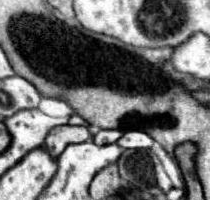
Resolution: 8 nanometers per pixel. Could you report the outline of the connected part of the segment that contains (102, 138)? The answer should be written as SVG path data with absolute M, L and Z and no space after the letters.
M99 130L95 136L93 136L93 142L95 144L111 144L111 142L117 142L121 138L121 130Z

